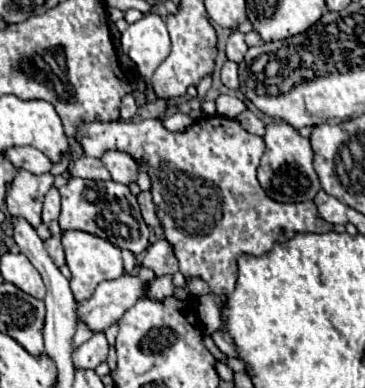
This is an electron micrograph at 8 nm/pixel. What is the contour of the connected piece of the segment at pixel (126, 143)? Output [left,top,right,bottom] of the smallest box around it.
[79,116,333,298]

